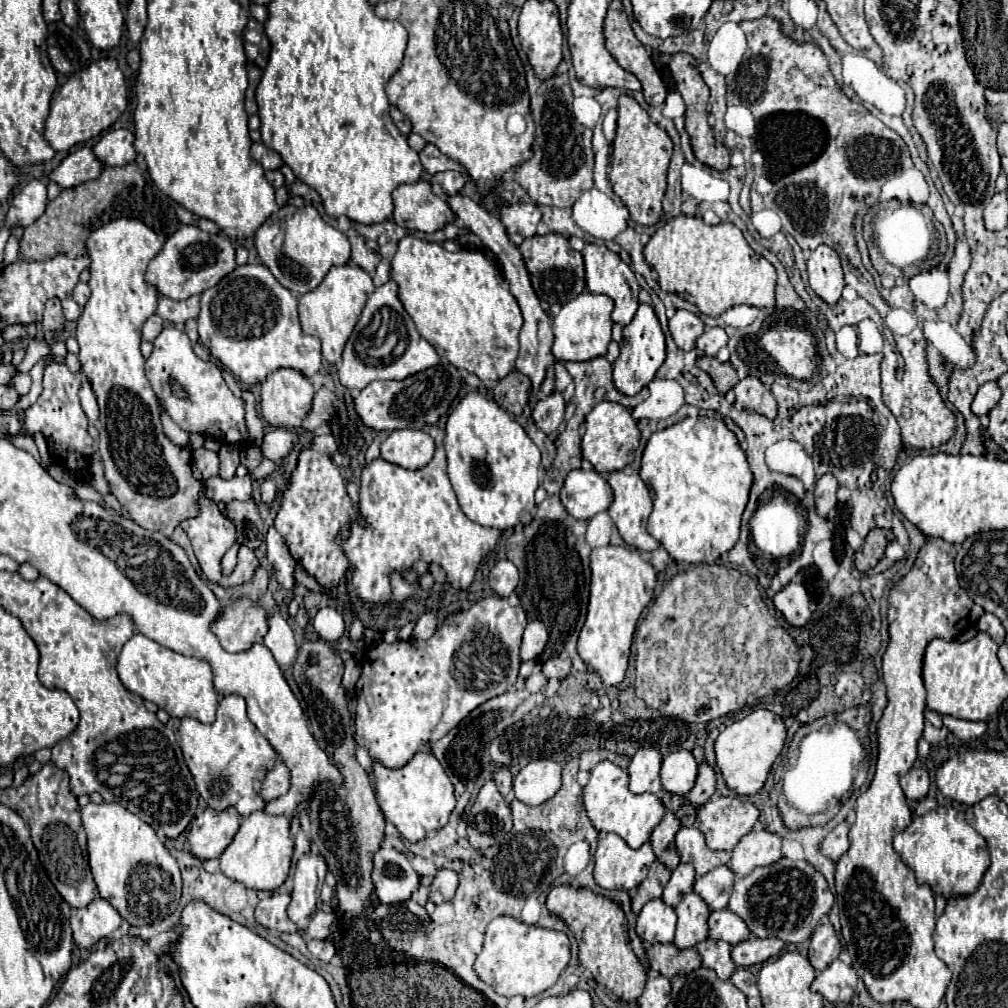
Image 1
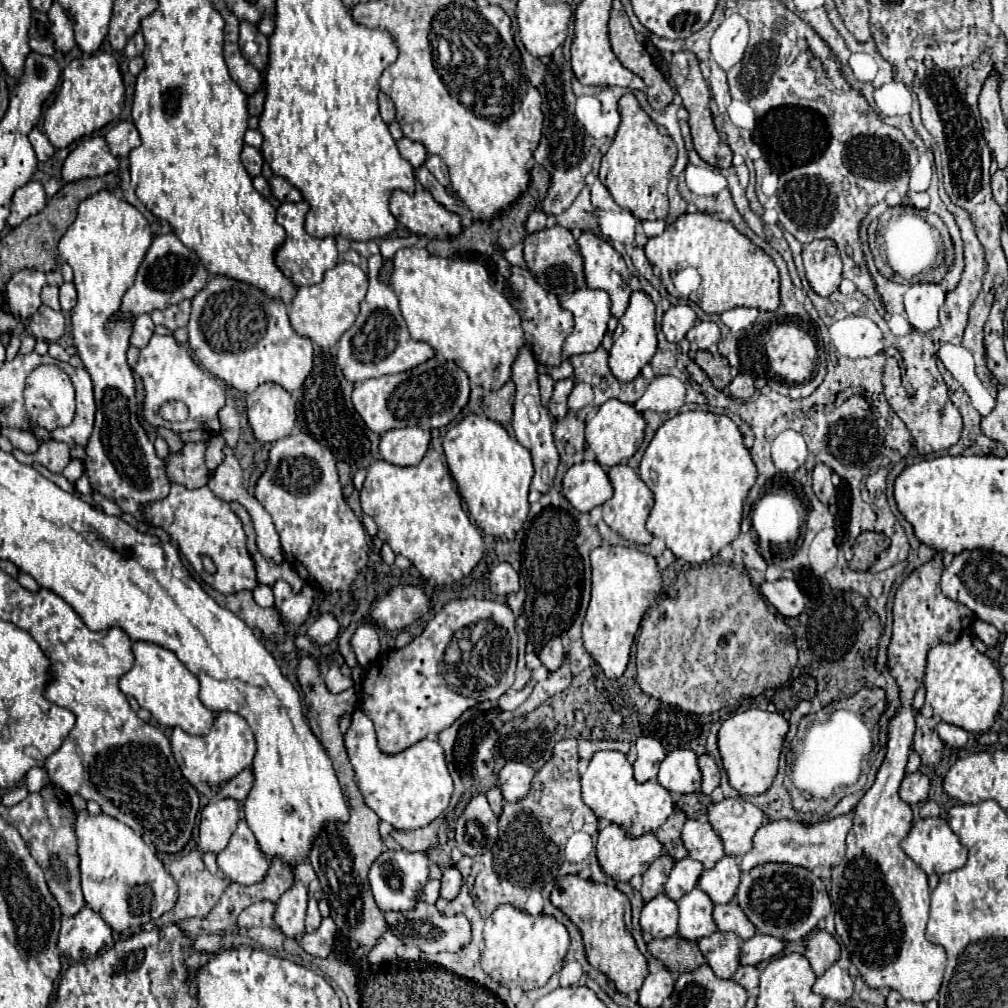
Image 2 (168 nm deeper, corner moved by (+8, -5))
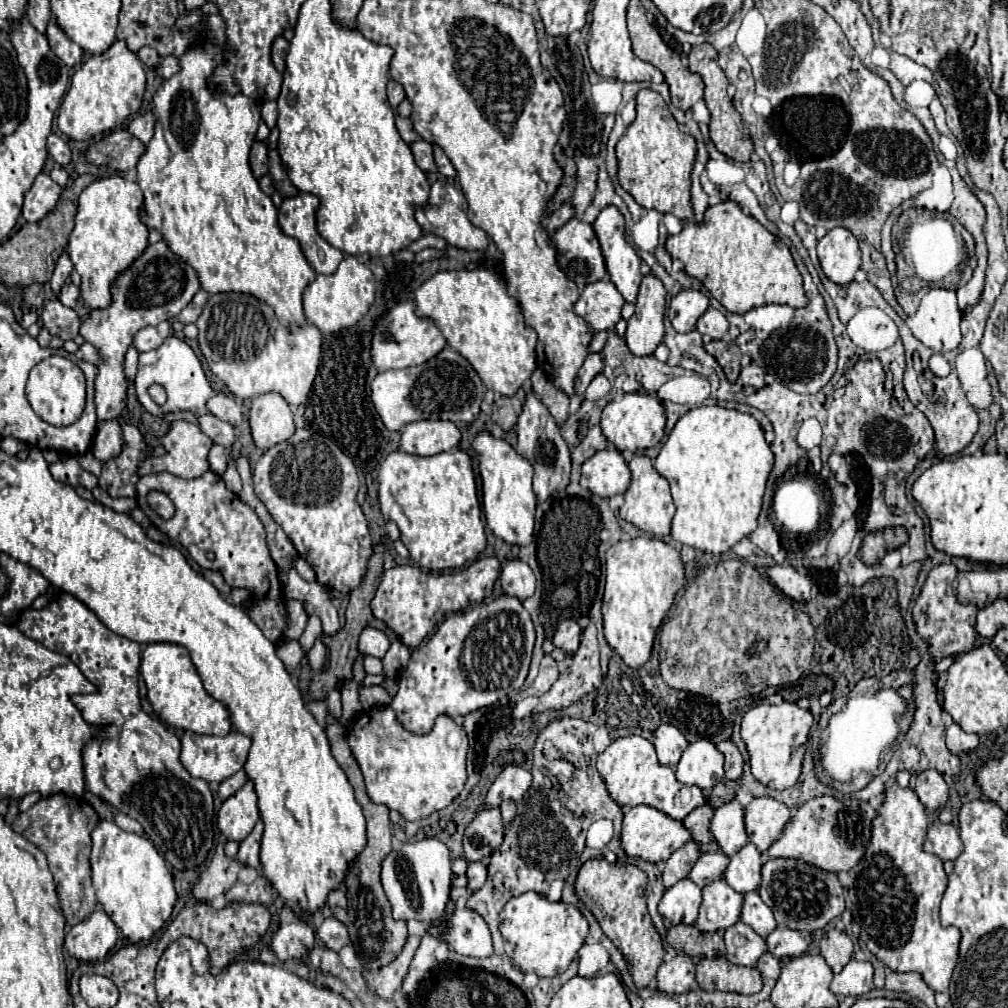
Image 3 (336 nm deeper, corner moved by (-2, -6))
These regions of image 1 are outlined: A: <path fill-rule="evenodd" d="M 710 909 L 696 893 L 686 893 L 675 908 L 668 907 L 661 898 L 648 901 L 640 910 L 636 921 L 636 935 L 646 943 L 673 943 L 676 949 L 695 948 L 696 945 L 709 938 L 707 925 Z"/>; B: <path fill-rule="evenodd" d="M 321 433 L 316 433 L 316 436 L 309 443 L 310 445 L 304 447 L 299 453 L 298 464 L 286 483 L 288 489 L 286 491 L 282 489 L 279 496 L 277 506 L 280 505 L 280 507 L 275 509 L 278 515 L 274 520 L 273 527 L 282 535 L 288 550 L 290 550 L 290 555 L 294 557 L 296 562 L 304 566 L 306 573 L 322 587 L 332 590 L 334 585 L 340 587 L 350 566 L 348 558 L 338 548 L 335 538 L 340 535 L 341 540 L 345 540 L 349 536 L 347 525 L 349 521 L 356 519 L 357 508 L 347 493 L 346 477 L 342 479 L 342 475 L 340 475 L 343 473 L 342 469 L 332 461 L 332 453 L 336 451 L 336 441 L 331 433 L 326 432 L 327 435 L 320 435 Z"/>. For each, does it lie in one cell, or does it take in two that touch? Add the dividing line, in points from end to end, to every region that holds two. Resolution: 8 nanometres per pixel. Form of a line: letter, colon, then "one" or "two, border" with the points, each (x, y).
A: two, border (674, 908), (676, 921), (673, 942)
B: one

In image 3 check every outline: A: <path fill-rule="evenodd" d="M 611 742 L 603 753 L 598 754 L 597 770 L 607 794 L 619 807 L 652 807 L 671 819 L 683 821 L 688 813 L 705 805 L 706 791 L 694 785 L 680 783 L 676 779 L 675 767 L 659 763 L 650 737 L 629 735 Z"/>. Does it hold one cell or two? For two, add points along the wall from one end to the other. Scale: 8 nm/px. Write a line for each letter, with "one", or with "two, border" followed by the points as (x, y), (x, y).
A: one

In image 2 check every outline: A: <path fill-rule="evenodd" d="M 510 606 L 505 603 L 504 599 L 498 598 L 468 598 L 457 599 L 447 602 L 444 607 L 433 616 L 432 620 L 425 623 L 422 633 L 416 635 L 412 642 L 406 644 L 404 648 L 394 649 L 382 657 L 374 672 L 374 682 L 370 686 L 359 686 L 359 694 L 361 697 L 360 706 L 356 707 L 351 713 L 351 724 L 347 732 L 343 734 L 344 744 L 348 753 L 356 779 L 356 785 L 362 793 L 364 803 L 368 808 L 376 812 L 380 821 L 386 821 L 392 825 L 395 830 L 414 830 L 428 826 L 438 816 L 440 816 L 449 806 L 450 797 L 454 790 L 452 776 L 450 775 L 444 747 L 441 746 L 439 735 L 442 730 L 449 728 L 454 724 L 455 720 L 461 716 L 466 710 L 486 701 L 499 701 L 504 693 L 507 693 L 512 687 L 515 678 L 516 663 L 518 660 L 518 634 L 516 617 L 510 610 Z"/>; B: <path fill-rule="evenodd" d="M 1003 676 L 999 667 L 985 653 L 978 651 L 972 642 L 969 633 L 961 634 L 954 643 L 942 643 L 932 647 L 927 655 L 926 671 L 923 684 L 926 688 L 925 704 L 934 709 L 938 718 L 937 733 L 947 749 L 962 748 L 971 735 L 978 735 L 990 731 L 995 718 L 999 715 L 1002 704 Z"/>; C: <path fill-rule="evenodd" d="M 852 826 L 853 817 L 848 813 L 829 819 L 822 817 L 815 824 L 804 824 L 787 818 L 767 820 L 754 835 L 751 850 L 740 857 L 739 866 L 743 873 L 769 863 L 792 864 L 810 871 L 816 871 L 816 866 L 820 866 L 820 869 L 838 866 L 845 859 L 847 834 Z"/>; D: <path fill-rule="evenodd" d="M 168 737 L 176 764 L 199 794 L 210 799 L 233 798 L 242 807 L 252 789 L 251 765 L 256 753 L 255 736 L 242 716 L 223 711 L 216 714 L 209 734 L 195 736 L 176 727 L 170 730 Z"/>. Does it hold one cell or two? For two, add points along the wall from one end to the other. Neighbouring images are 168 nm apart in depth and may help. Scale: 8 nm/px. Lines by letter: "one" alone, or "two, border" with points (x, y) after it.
A: two, border (360, 706), (372, 722), (377, 745), (385, 752), (398, 752), (424, 737), (437, 736)
B: two, border (938, 720), (957, 725), (971, 734)
C: one
D: two, border (250, 767), (242, 769), (234, 777), (231, 777), (216, 792), (216, 797)

